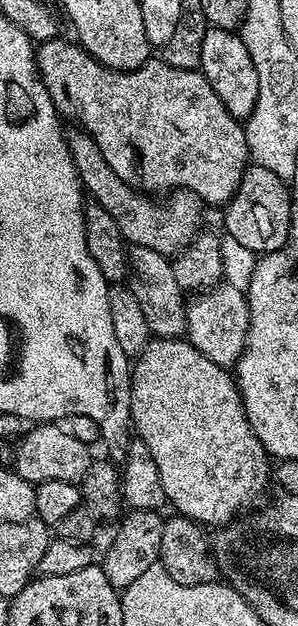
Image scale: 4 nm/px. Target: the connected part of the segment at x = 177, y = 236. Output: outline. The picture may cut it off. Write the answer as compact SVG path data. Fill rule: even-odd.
M76 129L73 135L71 132L67 141L83 190L90 196L91 202L102 205L102 209L106 209L106 213L114 217L125 244L132 247L149 247L154 249L154 253L172 257L183 251L196 238L202 227L201 215L205 208L198 193L183 189L169 191L163 196L164 203L159 203L156 200L159 198L137 191L126 181L122 181L118 173L110 169L98 145L94 145L94 141L83 129Z

